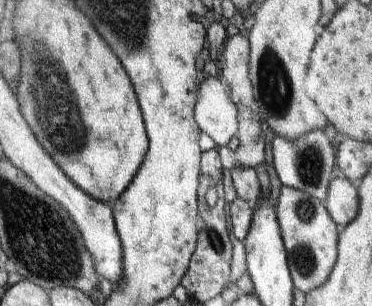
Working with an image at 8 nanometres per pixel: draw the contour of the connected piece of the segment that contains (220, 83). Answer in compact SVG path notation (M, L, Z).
M220 74L206 76L196 86L194 122L202 134L214 140L216 148L224 148L238 134L238 110Z

